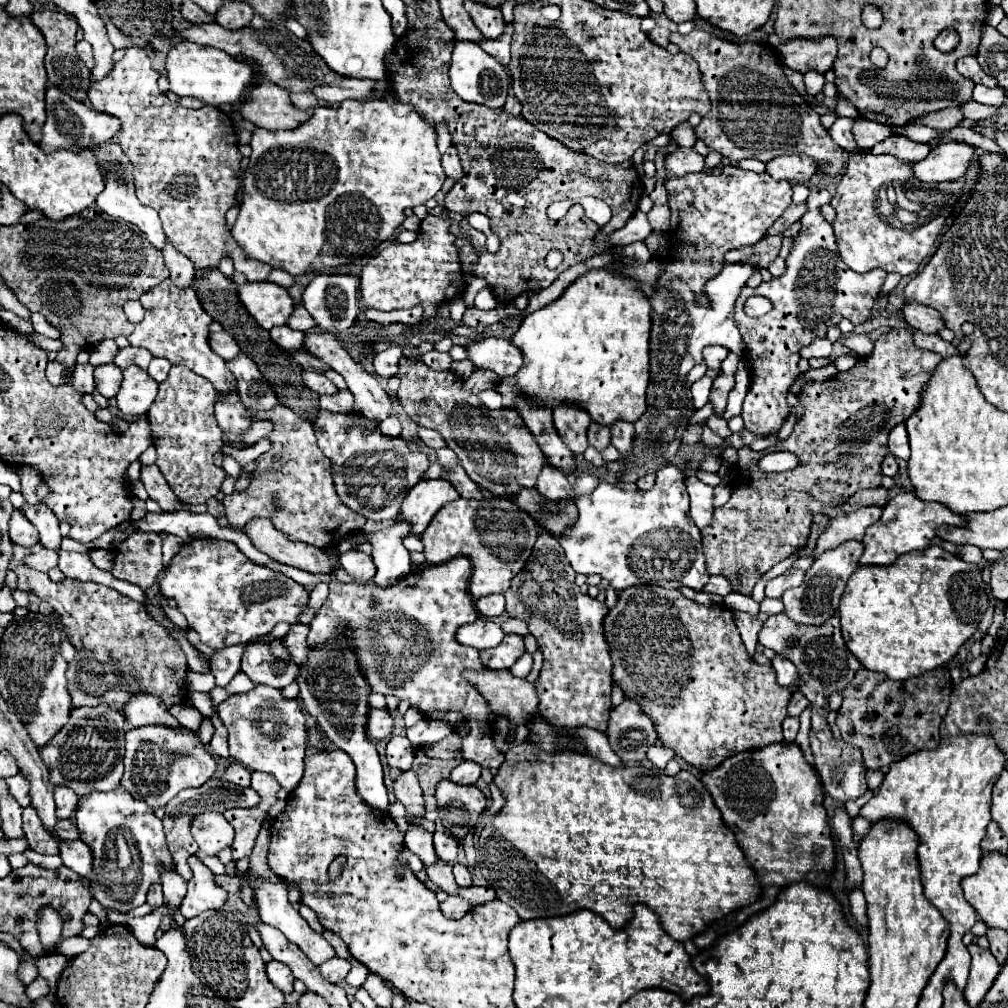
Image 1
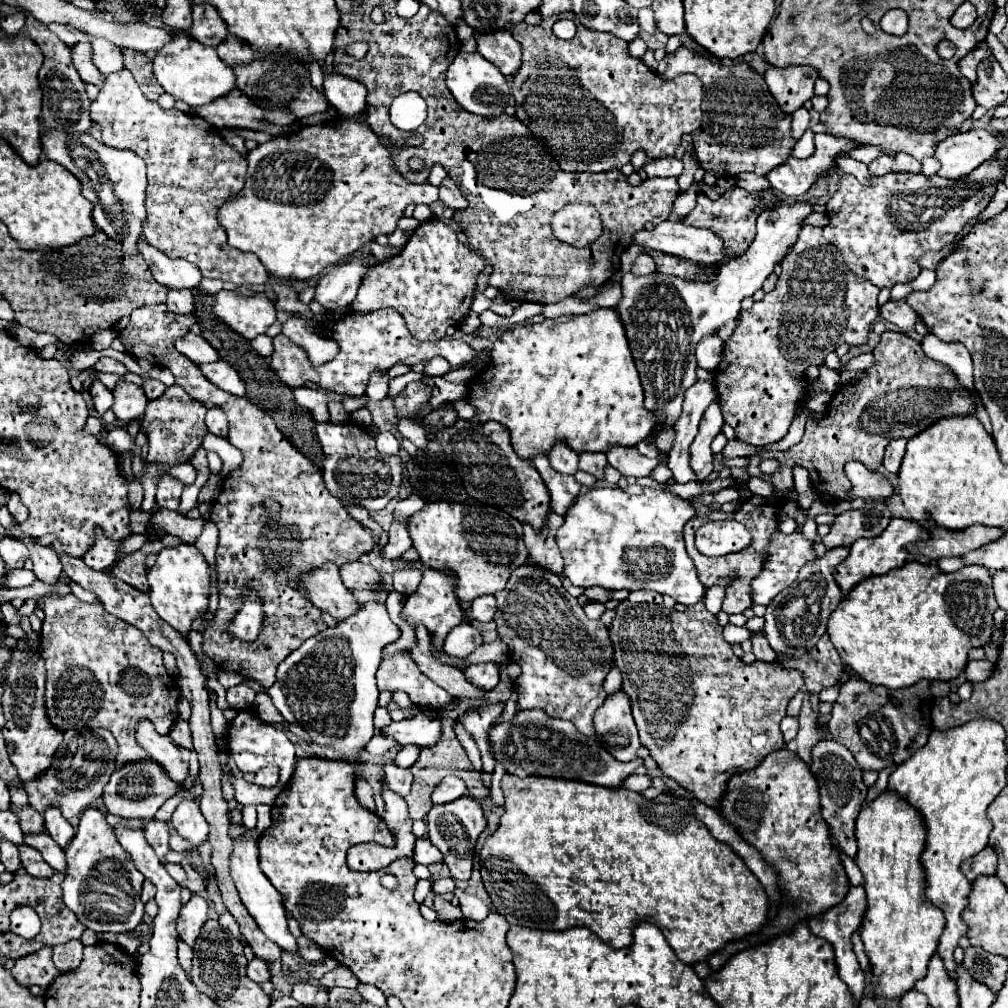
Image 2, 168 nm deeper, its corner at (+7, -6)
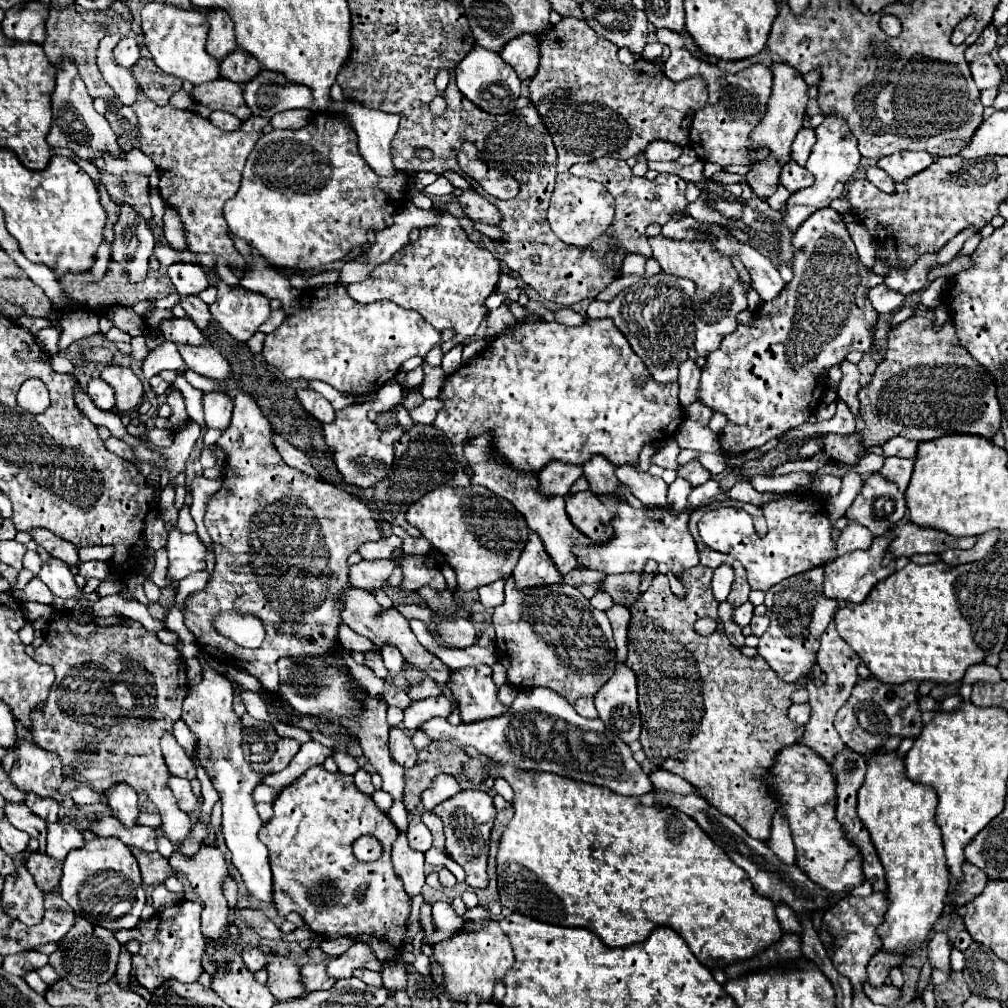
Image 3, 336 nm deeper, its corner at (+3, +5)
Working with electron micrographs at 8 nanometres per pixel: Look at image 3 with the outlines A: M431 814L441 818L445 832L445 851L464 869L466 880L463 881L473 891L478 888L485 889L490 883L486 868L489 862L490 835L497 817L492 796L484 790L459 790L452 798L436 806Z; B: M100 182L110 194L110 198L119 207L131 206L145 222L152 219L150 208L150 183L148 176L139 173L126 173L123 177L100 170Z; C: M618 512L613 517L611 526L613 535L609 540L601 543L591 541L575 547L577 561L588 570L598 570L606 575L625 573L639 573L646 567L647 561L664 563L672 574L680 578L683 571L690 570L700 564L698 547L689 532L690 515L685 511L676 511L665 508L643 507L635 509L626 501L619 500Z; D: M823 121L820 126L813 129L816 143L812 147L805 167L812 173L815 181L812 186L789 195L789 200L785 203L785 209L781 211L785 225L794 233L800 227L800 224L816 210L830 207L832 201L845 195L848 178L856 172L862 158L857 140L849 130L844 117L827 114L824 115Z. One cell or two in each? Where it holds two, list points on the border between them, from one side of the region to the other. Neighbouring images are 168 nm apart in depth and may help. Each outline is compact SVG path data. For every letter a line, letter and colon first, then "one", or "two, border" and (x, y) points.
A: one
B: one
C: one
D: one

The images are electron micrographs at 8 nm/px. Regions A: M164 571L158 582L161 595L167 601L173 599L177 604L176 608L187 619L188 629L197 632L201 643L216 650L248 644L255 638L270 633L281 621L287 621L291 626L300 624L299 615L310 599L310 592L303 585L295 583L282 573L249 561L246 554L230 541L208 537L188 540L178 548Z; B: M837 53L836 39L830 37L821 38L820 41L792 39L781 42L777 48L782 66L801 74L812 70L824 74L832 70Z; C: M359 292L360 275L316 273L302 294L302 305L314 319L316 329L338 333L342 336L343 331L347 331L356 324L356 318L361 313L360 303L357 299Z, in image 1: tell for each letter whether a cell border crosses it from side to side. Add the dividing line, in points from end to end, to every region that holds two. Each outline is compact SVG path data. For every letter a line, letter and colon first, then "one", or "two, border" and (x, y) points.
A: one
B: one
C: one

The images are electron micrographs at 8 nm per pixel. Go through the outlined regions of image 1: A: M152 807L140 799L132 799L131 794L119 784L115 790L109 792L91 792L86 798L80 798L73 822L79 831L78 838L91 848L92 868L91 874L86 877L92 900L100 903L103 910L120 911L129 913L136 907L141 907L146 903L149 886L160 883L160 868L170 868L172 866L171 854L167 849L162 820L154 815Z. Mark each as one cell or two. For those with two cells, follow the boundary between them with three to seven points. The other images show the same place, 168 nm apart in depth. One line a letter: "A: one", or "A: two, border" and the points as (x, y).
A: one

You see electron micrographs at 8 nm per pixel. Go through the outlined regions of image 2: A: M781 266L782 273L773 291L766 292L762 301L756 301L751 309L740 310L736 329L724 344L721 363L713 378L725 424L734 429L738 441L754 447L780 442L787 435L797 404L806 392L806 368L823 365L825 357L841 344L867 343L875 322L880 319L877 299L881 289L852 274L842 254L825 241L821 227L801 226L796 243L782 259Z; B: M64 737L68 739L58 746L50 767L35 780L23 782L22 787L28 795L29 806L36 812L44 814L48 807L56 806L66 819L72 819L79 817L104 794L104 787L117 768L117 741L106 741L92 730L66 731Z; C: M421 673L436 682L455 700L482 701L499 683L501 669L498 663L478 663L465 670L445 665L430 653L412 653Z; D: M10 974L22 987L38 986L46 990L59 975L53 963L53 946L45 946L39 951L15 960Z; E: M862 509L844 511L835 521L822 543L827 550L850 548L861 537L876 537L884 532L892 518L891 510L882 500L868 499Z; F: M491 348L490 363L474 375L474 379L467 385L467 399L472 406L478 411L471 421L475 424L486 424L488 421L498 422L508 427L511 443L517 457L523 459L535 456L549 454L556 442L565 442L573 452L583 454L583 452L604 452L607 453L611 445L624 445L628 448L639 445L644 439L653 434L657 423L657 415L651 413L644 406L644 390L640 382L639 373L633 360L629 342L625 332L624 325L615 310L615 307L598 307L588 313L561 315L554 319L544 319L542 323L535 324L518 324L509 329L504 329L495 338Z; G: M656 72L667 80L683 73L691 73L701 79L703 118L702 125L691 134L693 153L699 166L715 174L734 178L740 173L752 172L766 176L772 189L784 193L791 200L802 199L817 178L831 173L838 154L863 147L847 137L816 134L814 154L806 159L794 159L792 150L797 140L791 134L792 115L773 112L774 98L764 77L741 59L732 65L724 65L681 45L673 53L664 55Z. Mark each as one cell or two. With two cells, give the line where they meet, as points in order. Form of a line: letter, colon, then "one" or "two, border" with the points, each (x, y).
A: one
B: one
C: two, border (463, 670), (463, 675), (470, 682), (488, 691)
D: one
E: one
F: one
G: two, border (792, 158), (788, 158), (764, 175)

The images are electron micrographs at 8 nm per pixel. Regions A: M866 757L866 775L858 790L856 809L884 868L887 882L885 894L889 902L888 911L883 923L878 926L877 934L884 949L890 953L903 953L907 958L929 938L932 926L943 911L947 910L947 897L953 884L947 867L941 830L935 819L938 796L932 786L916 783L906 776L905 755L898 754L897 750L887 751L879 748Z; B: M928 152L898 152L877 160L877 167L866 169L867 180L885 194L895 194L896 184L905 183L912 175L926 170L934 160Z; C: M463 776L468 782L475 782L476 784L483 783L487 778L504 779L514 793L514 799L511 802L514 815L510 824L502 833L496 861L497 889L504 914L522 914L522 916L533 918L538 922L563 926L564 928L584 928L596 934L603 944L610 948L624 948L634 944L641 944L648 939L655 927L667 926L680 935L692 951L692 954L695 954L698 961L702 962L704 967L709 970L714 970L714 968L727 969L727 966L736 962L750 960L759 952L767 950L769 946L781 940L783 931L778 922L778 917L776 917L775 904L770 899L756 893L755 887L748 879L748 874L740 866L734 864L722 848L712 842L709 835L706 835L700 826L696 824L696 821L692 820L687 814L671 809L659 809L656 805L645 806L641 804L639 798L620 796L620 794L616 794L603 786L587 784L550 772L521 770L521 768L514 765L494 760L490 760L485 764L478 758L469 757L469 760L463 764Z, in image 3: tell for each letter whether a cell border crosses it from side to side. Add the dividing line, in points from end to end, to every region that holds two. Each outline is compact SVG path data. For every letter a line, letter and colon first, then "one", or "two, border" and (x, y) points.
A: one
B: two, border (876, 167), (883, 169), (897, 182)
C: one

